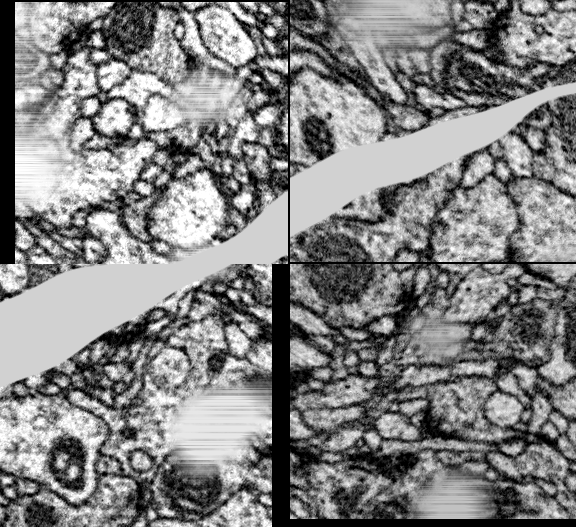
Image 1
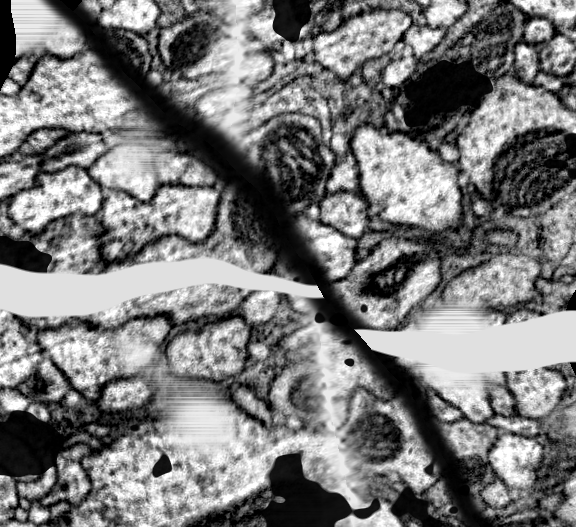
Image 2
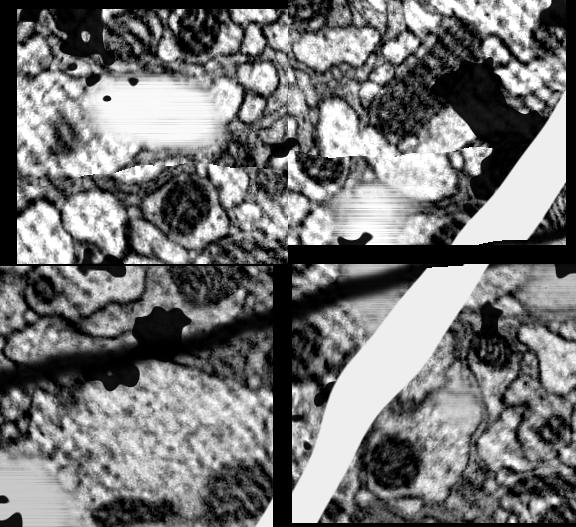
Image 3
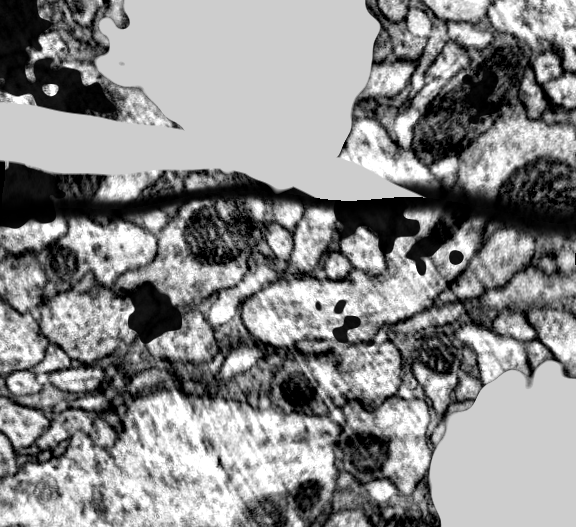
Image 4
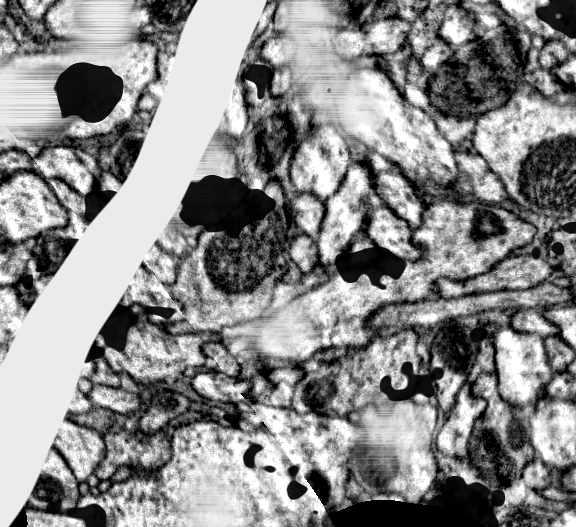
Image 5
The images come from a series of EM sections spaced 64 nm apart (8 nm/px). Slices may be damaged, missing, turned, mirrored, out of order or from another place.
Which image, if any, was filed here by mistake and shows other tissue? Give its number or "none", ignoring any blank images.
1

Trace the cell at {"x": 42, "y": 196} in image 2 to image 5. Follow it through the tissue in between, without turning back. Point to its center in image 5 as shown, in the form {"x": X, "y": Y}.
{"x": 23, "y": 206}

